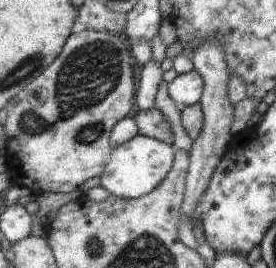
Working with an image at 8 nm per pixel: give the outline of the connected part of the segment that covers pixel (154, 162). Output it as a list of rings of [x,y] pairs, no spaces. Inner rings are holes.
[[[140,135],[115,149],[107,171],[102,175],[101,186],[110,194],[122,198],[142,198],[153,193],[172,172],[177,148],[167,142]]]

